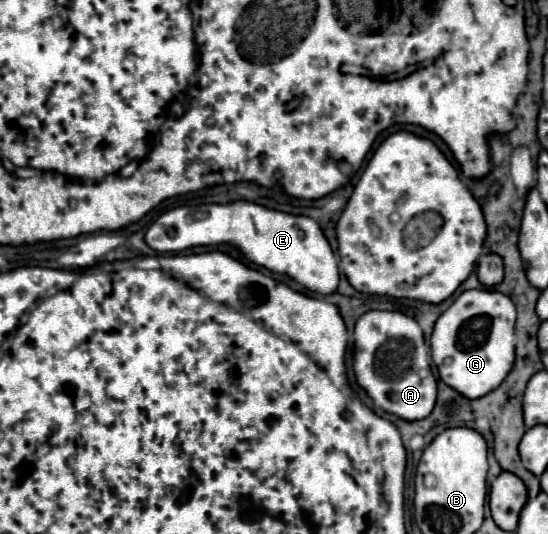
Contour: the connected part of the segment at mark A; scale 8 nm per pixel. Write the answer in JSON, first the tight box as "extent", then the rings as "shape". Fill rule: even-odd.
{"extent":[355,310,437,420],"shape":[[[369,310],[355,324],[355,376],[371,400],[403,420],[421,420],[437,400],[437,380],[431,374],[429,346],[415,318],[403,312]],[[423,372],[427,376],[423,376]]]}

